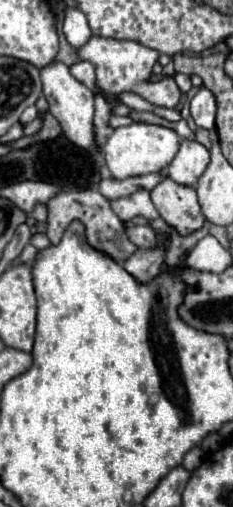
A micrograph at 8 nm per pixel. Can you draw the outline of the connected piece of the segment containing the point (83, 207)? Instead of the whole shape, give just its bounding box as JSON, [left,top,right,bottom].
[46,189,138,263]

